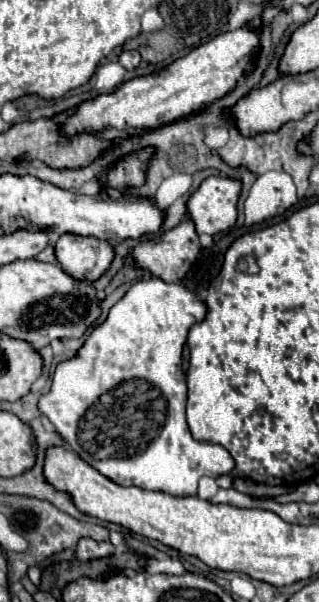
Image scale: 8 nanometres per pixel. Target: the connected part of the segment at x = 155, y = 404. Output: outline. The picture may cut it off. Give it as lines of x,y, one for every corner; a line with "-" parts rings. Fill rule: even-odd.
149,279
149,281
137,281
125,295
121,301
117,301
111,309
107,319
97,325
89,337
85,339
85,343
81,345
81,349
75,353
75,357
65,359
57,365
55,375
53,375
53,385
51,391
47,395
43,395
39,399
39,409
41,413
57,427
57,433
63,437
63,441
69,443
69,447
85,461
89,463
93,469
97,469
99,473
103,473
105,477
109,477
111,481
115,481
121,487
139,487
143,491
163,491
167,495
173,497
193,497
197,495
197,483
201,477
221,477
221,475
229,475
235,469
235,461
229,455
229,451
221,445
215,443
207,443
207,441
197,441
193,439
187,421
185,421
185,401
187,401
187,385
185,385
185,373
181,369
181,351
183,345
187,341
187,333
189,329
199,323
205,315
205,303
199,301
191,291
187,291
183,285
177,283
163,283
161,279

